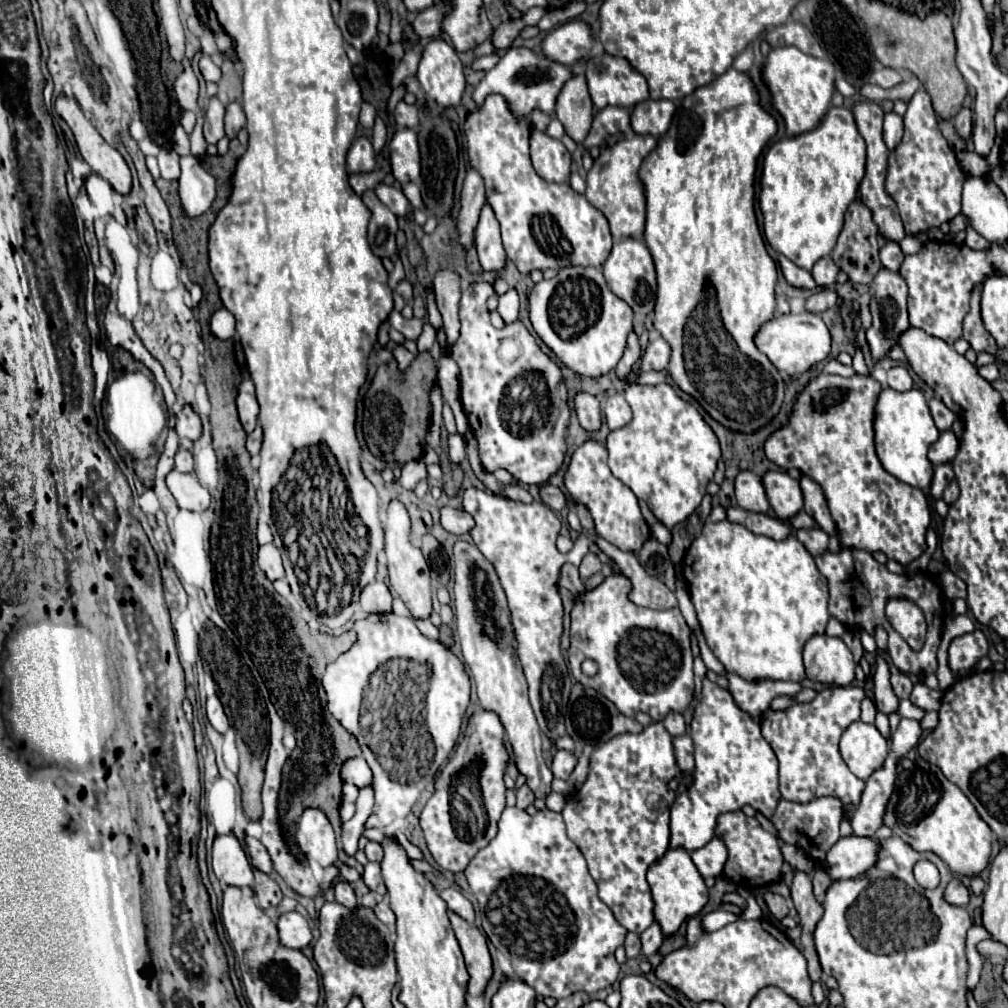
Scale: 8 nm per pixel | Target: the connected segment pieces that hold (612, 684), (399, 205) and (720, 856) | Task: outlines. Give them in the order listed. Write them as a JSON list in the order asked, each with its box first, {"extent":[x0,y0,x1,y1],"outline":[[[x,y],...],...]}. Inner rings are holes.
[{"extent":[569,573,693,721],"outline":[[[617,573],[607,577],[595,591],[587,591],[575,599],[575,607],[571,611],[571,647],[569,647],[569,667],[573,677],[583,685],[591,687],[597,693],[605,695],[615,707],[633,717],[637,711],[651,715],[661,721],[669,711],[683,713],[693,699],[693,651],[691,651],[691,629],[687,627],[681,611],[677,607],[655,611],[647,607],[633,605],[627,595],[631,591],[631,581]],[[583,659],[595,659],[599,663],[599,673],[595,677],[585,677],[581,673]]]},{"extent":[375,183,411,217],"outline":[[[379,183],[379,185],[375,187],[375,193],[377,193],[377,197],[381,199],[381,203],[383,203],[387,209],[391,209],[395,215],[405,217],[405,215],[411,211],[411,203],[407,201],[407,197],[403,195],[403,191],[401,191],[399,187]]]},{"extent":[691,837,727,877],"outline":[[[713,837],[707,845],[695,849],[691,853],[691,859],[703,877],[717,877],[723,873],[725,859],[727,859],[725,843],[721,841],[721,837]]]}]

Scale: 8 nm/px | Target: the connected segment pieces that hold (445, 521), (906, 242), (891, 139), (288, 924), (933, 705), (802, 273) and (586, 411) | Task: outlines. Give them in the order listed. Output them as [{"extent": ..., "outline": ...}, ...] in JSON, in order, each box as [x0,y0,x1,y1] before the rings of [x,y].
[{"extent":[441,507,473,535],"outline":[[[441,507],[441,525],[449,533],[463,535],[469,531],[469,527],[473,527],[473,519],[469,519],[469,515],[465,515],[465,511],[461,509]]]},{"extent":[900,233,929,254],"outline":[[[920,233],[916,236],[906,236],[901,242],[900,247],[903,253],[915,254],[918,253],[924,244],[929,242],[929,237],[926,233]]]},{"extent":[883,111,903,149],"outline":[[[895,111],[885,113],[885,125],[883,125],[883,141],[889,149],[897,147],[903,135],[903,117],[897,115]]]},{"extent":[277,911,313,949],"outline":[[[291,911],[291,913],[281,915],[279,921],[277,921],[277,927],[279,927],[281,943],[285,947],[305,949],[311,943],[311,939],[313,939],[307,919],[301,917],[297,911]]]},{"extent":[910,682,941,711],"outline":[[[918,682],[910,694],[913,704],[925,711],[938,711],[941,705],[941,693]]]},{"extent":[779,255,817,289],"outline":[[[785,255],[779,257],[779,267],[783,271],[783,277],[787,279],[789,285],[793,287],[801,287],[801,289],[815,289],[817,285],[813,283],[813,277],[807,269],[797,267],[793,261],[789,261]]]},{"extent":[575,391,601,431],"outline":[[[581,391],[577,393],[575,397],[575,413],[577,413],[577,419],[579,419],[579,425],[587,431],[597,431],[601,427],[601,407],[599,407],[599,401]]]}]

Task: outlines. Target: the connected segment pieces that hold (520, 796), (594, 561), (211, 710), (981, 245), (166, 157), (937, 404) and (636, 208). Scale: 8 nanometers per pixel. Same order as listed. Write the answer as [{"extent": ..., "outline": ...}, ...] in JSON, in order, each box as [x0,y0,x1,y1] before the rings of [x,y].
[{"extent":[517,785,535,809],"outline":[[[523,785],[523,787],[517,789],[517,807],[519,807],[519,809],[525,809],[525,807],[531,805],[533,801],[535,801],[533,791],[531,791],[527,785]]]},{"extent":[579,553,601,579],"outline":[[[587,553],[587,555],[583,557],[581,565],[579,565],[581,579],[587,579],[587,577],[591,577],[591,575],[599,573],[599,571],[601,571],[601,561],[597,559],[597,555],[593,555],[593,553]]]},{"extent":[205,695,229,733],"outline":[[[209,695],[209,697],[207,697],[205,709],[207,709],[207,719],[209,719],[209,723],[211,723],[219,733],[227,733],[229,721],[227,721],[227,717],[225,717],[225,713],[223,713],[223,705],[221,705],[221,701],[219,701],[217,695]]]},{"extent":[965,227,989,251],"outline":[[[967,227],[967,237],[965,237],[965,245],[969,249],[975,249],[975,251],[989,251],[989,241],[983,239],[973,227]]]},{"extent":[157,153,179,179],"outline":[[[161,153],[157,155],[159,169],[163,179],[179,179],[179,155],[177,153]]]},{"extent":[929,397,955,431],"outline":[[[933,397],[933,399],[929,401],[929,409],[931,409],[933,421],[937,423],[939,431],[947,431],[947,429],[951,429],[953,421],[955,421],[955,415],[953,415],[953,411],[949,411],[949,409],[941,403],[941,399]]]},{"extent":[587,135,657,241],"outline":[[[635,135],[633,139],[623,139],[615,143],[613,147],[607,147],[601,151],[601,155],[595,159],[593,167],[587,173],[587,201],[597,207],[605,219],[611,225],[613,241],[621,239],[643,239],[645,229],[645,195],[641,191],[641,181],[637,179],[637,171],[645,155],[657,145],[657,139],[651,135]]]}]

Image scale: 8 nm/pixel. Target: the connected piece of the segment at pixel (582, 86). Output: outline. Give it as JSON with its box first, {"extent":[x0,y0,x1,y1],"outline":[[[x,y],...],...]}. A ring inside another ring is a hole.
{"extent":[557,73,593,143],"outline":[[[575,73],[561,89],[557,97],[557,119],[563,123],[567,135],[571,135],[577,143],[585,139],[591,117],[593,117],[593,103],[587,89],[587,79],[583,73]]]}

